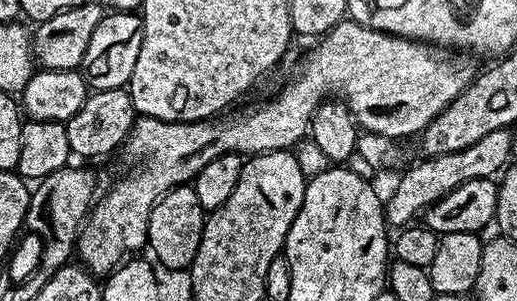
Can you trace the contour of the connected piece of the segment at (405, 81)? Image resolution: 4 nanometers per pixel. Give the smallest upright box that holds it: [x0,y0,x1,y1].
[76,20,476,276]

